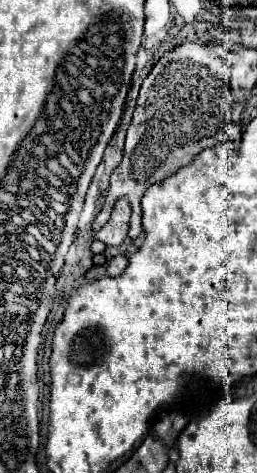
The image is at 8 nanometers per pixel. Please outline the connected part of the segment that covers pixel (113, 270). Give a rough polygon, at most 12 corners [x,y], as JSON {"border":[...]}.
{"border":[[116,255],[106,269],[108,277],[118,277],[128,265],[124,255]]}

